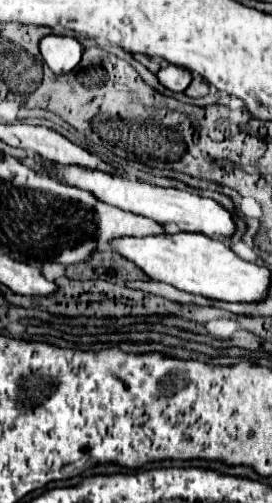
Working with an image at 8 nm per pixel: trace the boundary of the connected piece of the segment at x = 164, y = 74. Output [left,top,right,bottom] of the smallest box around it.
[157,63,193,91]

